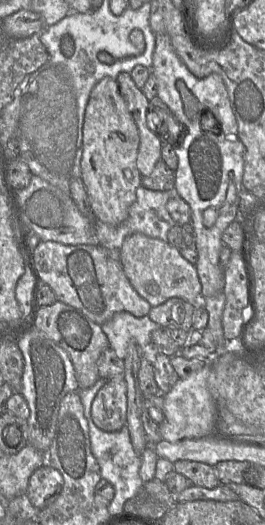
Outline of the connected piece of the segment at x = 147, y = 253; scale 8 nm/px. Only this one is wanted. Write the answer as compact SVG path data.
M133 233L123 242L120 249L120 262L133 288L152 307L161 305L174 297L190 303L198 303L201 299L202 285L195 265L187 261L180 251L167 241L142 233Z

